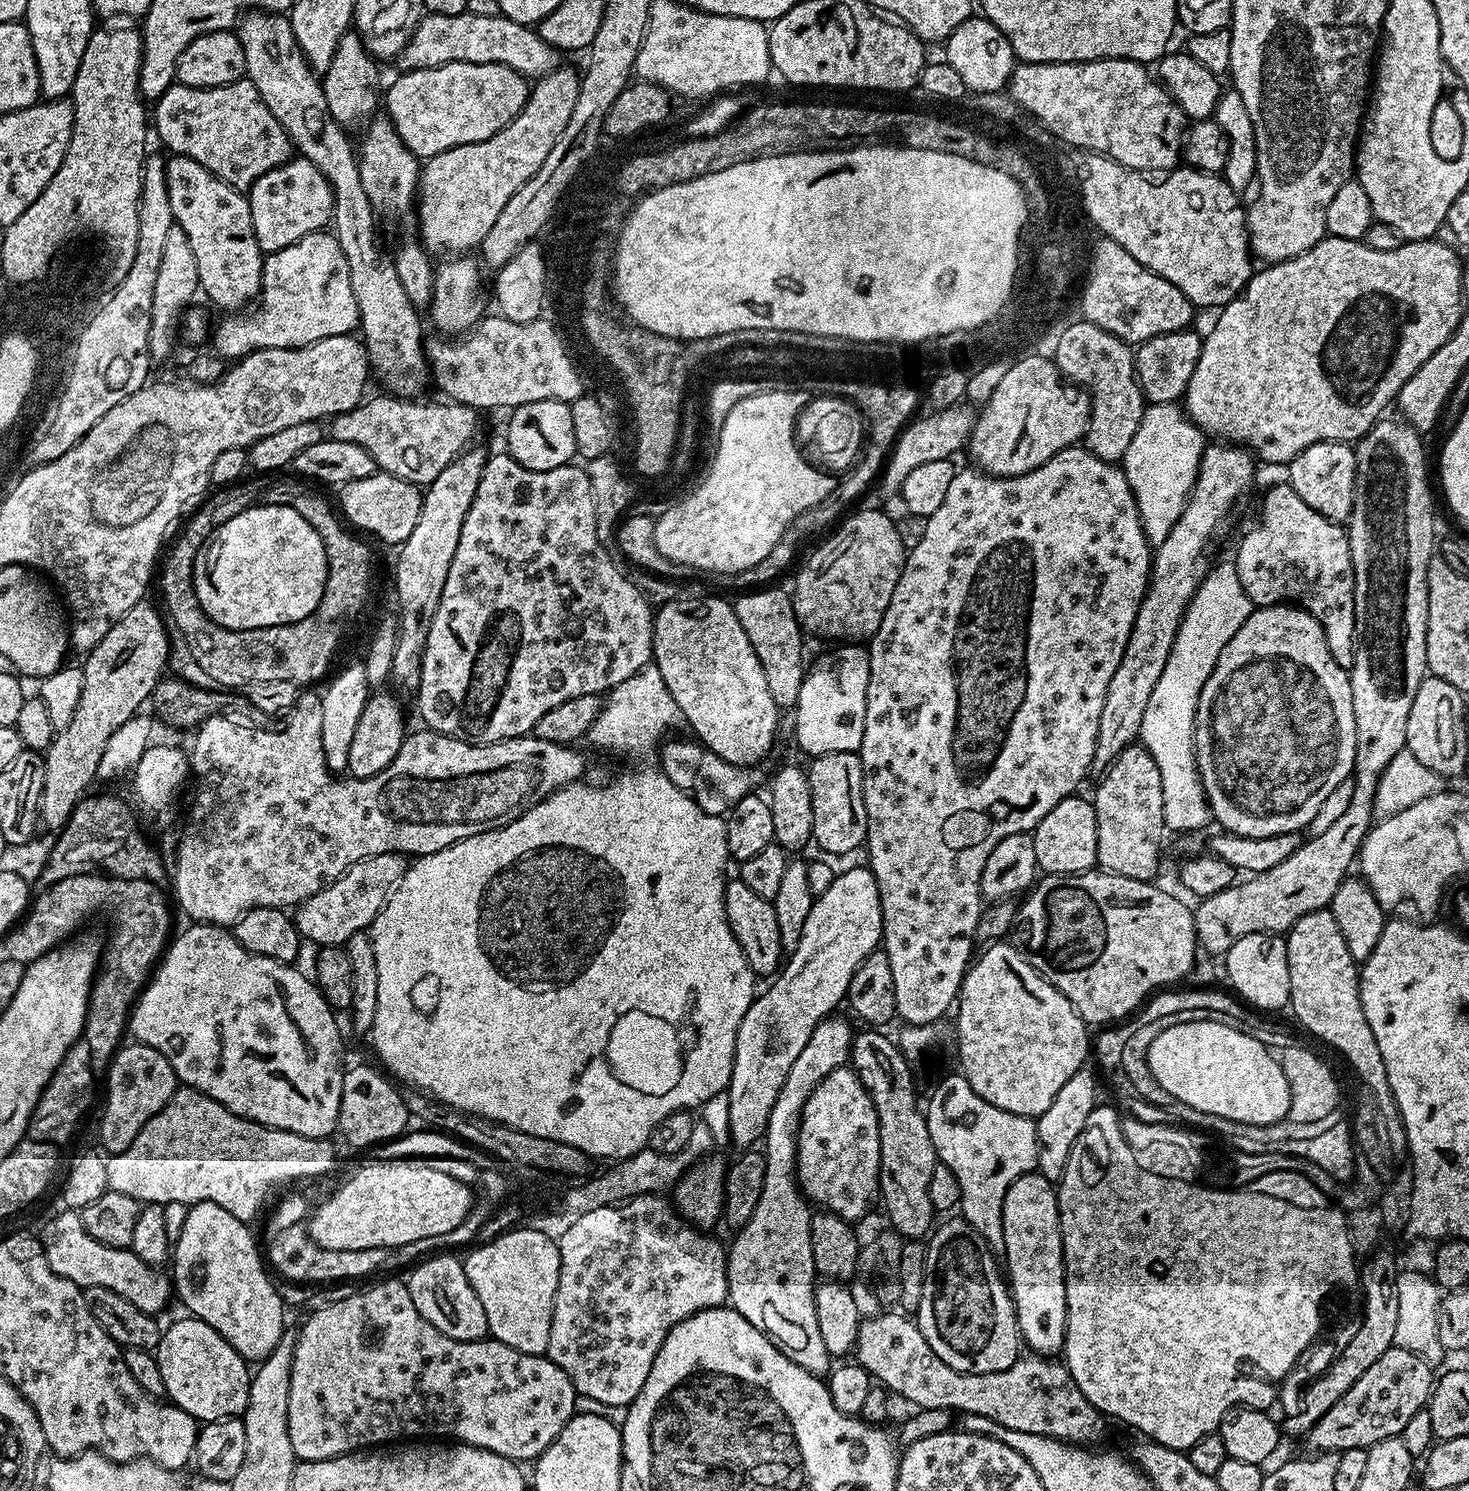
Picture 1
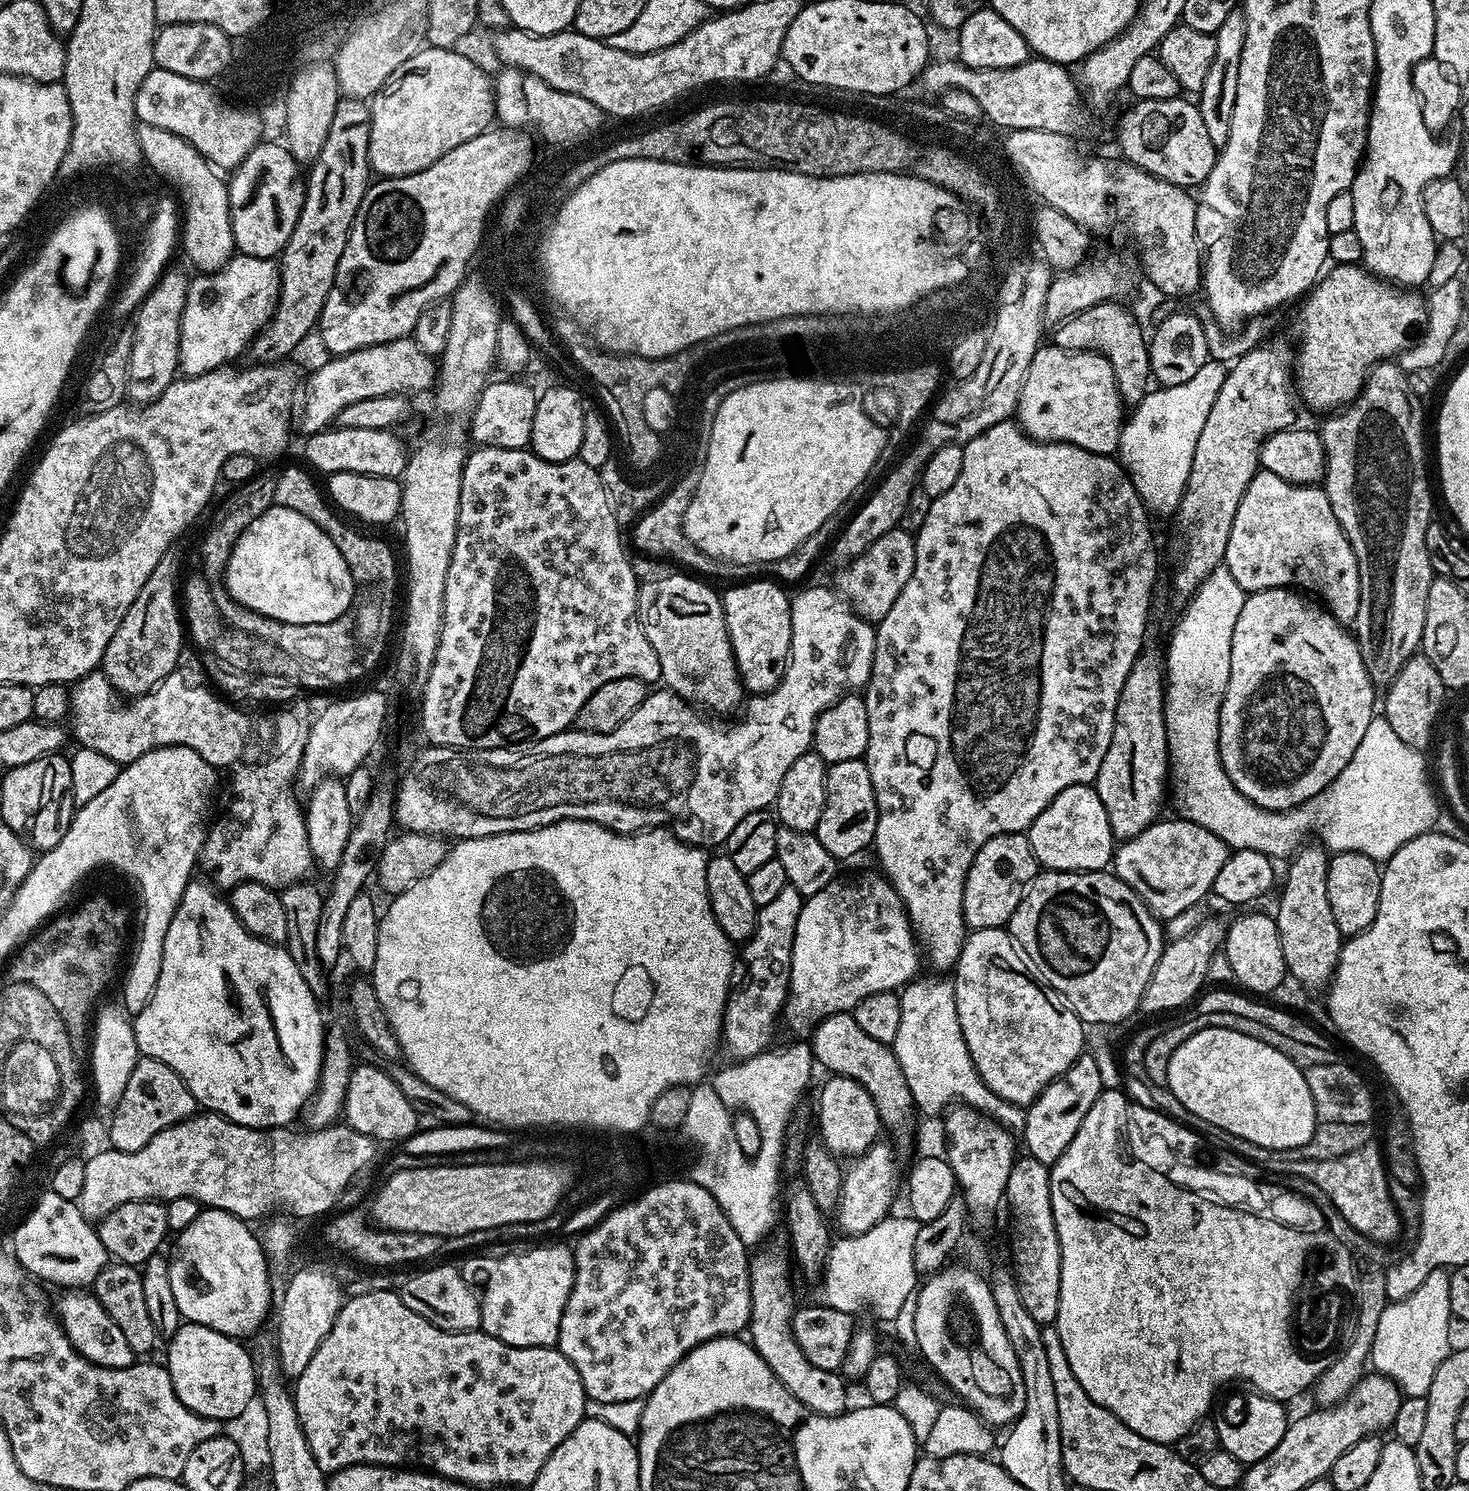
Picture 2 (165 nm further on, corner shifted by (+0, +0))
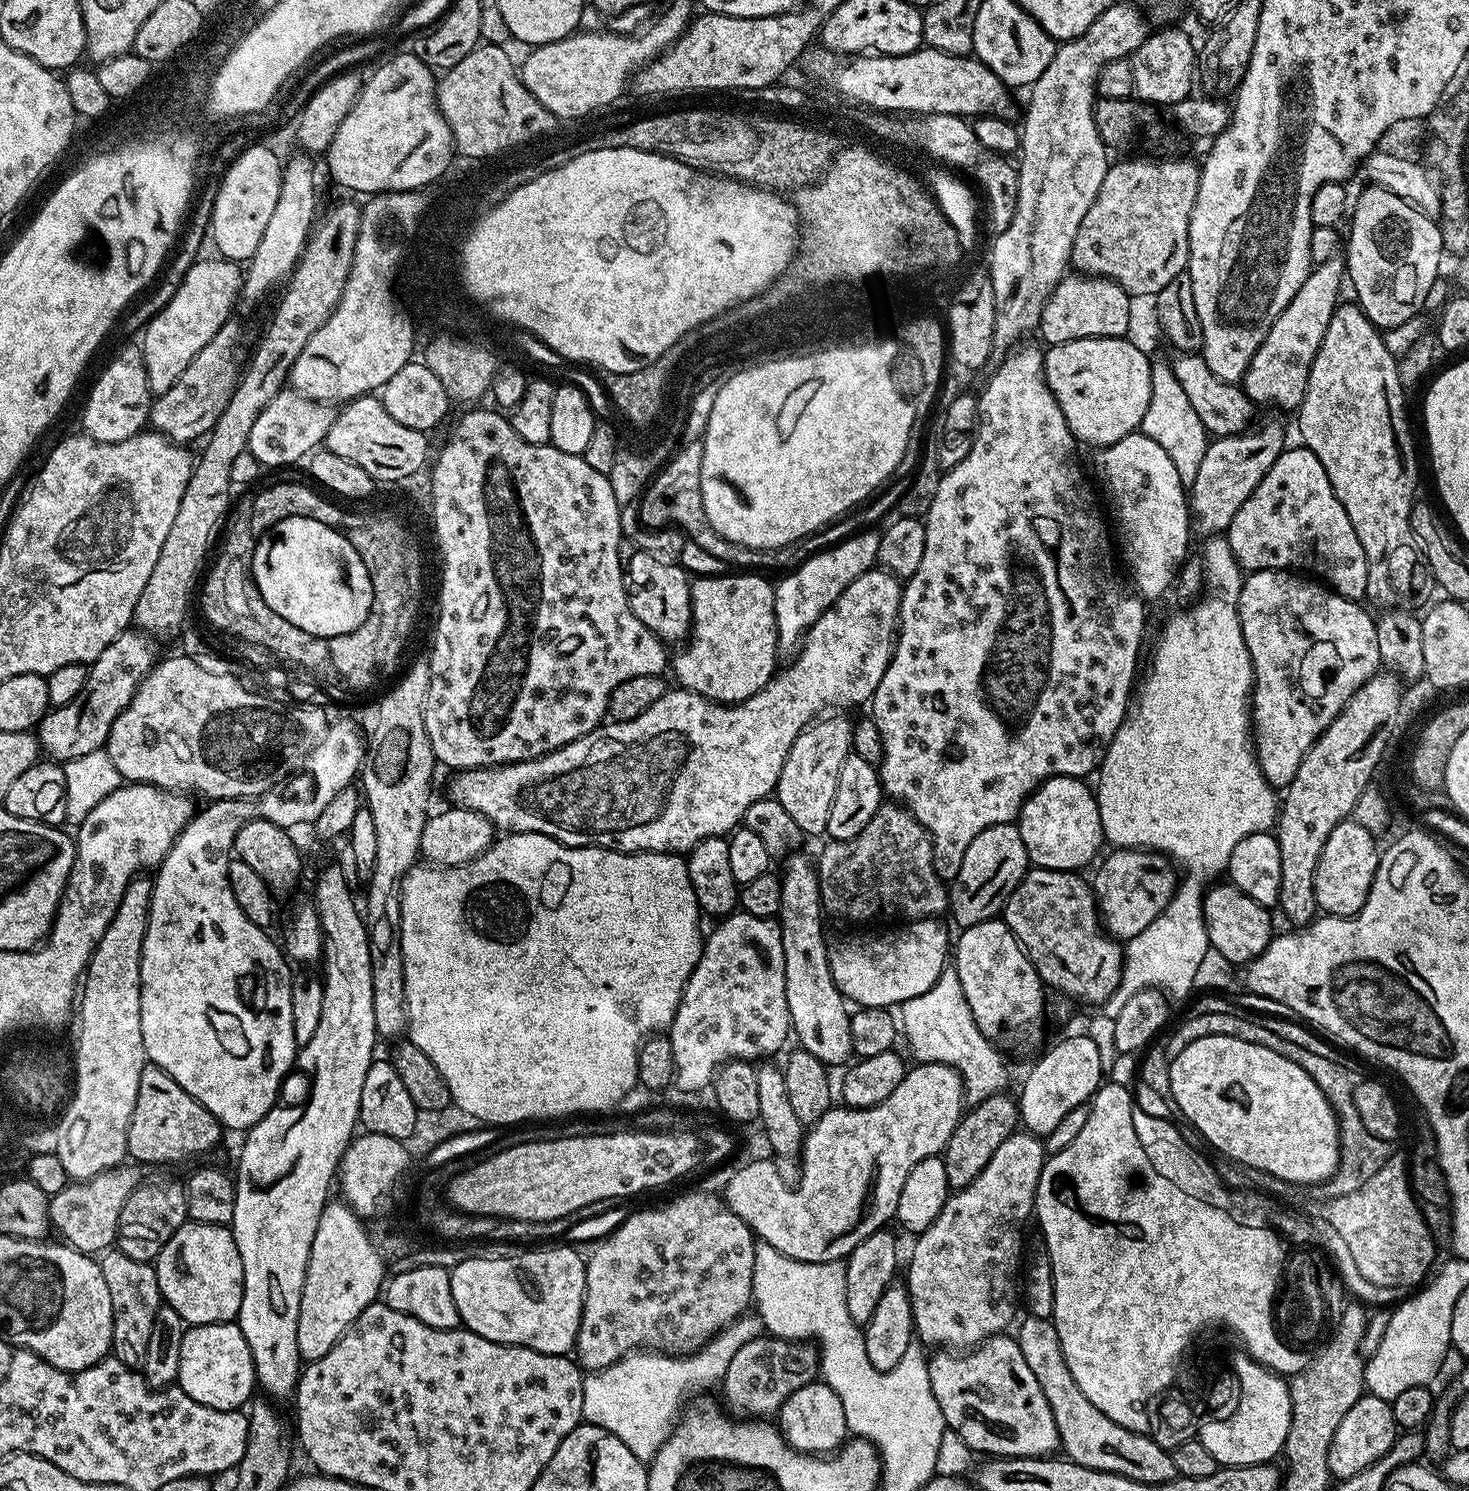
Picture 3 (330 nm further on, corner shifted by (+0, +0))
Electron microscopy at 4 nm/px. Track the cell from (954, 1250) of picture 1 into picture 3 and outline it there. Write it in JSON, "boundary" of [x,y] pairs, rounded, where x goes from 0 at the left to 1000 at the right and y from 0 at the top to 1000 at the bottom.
{"boundary":[[[681,895],[674,897],[669,901],[665,901],[664,904],[656,908],[651,908],[648,905],[640,905],[635,909],[637,910],[631,913],[633,930],[636,930],[636,938],[639,938],[639,943],[641,943],[643,956],[651,960],[655,964],[655,967],[658,967],[658,970],[662,971],[662,975],[673,974],[670,975],[675,978],[713,978],[718,975],[716,973],[722,971],[722,962],[720,956],[717,954],[717,948],[715,946],[715,940],[712,940],[712,935],[709,935],[709,930],[707,930],[707,924],[704,924],[704,919],[701,919],[701,916],[698,916],[698,911],[696,911],[694,898],[689,897],[688,899],[686,895]]]}

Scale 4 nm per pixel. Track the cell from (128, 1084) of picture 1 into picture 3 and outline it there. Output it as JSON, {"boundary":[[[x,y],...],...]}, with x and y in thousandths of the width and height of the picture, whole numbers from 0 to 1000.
{"boundary":[[[99,713],[97,723],[94,723],[94,736],[91,739],[91,747],[88,750],[87,759],[87,775],[93,781],[123,781],[130,775],[142,773],[150,765],[151,755],[140,744],[113,718],[107,714]]]}

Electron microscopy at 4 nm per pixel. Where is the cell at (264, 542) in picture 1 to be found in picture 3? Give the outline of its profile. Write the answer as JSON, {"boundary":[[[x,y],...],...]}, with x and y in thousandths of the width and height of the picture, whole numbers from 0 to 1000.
{"boundary":[[[198,346],[179,357],[174,364],[172,387],[178,401],[181,401],[181,406],[184,406],[187,412],[192,412],[195,417],[200,417],[203,423],[208,423],[208,425],[221,428],[238,425],[238,423],[244,423],[244,420],[249,417],[249,412],[252,412],[253,391],[252,385],[249,385],[249,377],[232,355],[220,352],[214,347]]]}

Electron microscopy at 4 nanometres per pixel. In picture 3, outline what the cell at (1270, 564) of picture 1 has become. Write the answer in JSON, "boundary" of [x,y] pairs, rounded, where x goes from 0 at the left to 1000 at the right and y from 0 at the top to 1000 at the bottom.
{"boundary":[[[887,299],[875,300],[859,323],[856,323],[854,331],[845,337],[845,342],[840,345],[835,362],[848,384],[865,381],[884,382],[898,388],[917,402],[926,404],[931,399],[930,369],[927,369],[919,347],[916,347],[914,337],[908,331],[900,310]]]}

